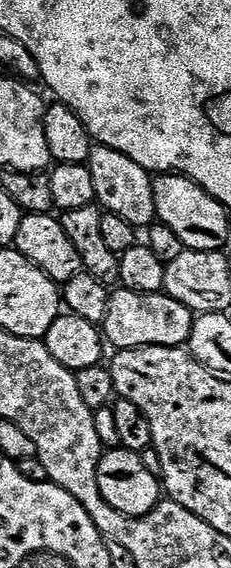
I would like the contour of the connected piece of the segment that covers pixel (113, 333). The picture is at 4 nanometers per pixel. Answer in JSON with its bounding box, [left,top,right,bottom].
[103,287,195,349]

